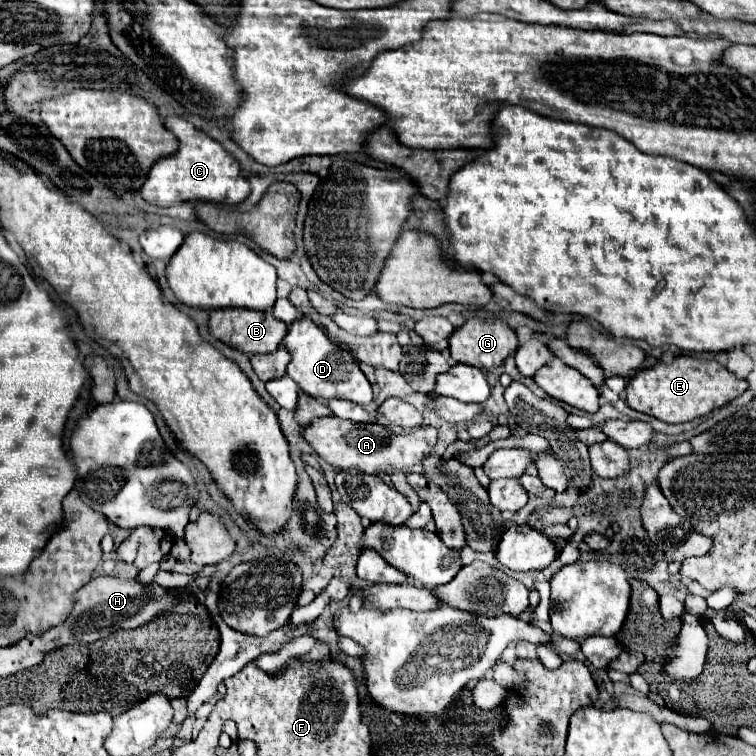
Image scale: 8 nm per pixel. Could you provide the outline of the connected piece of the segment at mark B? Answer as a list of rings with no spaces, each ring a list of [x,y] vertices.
[[[216,309],[210,313],[210,323],[208,323],[210,335],[220,339],[222,343],[230,345],[232,349],[238,349],[246,355],[256,355],[256,353],[272,353],[280,347],[288,327],[272,317],[270,311],[252,311],[252,309]]]

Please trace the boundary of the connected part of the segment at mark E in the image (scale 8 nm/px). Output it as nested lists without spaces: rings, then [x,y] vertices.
[[[676,357],[672,363],[658,361],[648,369],[640,369],[626,385],[626,403],[646,415],[652,415],[666,423],[686,423],[700,415],[706,415],[728,401],[736,399],[748,389],[744,379],[738,379],[718,361]]]

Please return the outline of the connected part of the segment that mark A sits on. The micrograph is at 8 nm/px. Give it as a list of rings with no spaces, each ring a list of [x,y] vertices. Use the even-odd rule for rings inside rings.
[[[332,415],[332,417],[320,417],[320,419],[312,421],[312,425],[308,425],[304,429],[304,439],[334,469],[358,467],[364,473],[378,475],[378,473],[388,473],[390,467],[396,467],[400,471],[410,471],[418,463],[422,463],[422,459],[428,455],[428,451],[436,443],[436,429],[418,427],[418,429],[402,433],[402,435],[392,435],[382,425],[344,421],[344,419]]]

